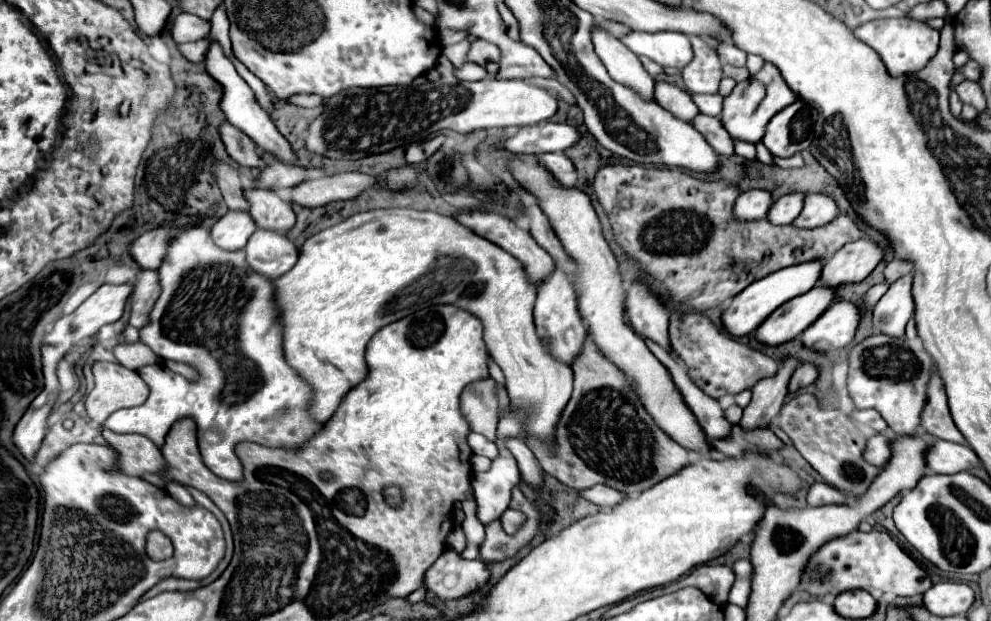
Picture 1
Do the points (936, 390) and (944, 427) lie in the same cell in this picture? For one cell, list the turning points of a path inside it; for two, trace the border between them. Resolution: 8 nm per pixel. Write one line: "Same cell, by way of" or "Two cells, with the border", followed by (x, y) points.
Same cell, by way of (937, 409)

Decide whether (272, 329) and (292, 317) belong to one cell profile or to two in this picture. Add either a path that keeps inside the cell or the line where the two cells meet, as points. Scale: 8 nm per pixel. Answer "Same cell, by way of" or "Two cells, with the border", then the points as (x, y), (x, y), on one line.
Two cells, with the border (274, 280), (276, 304), (284, 323), (284, 354), (287, 363), (295, 371), (298, 371), (299, 375), (307, 383), (311, 384), (314, 391), (313, 398)

